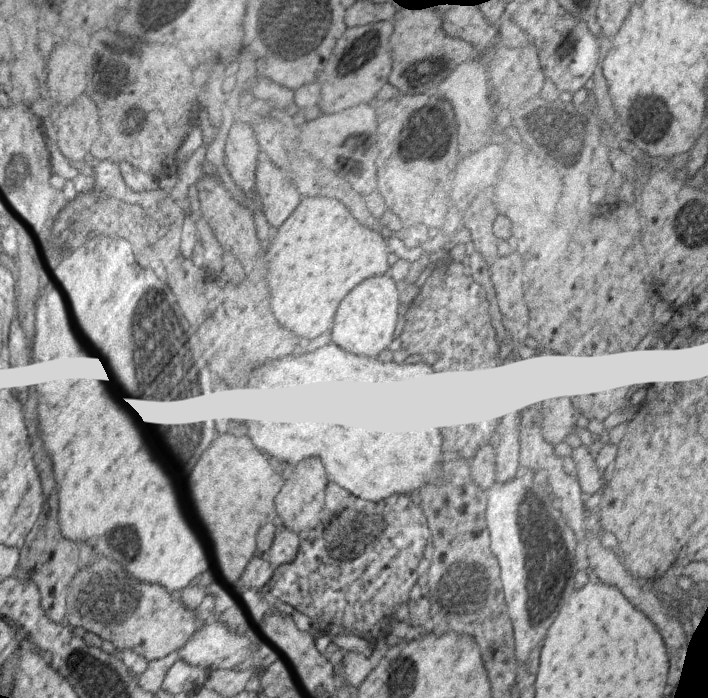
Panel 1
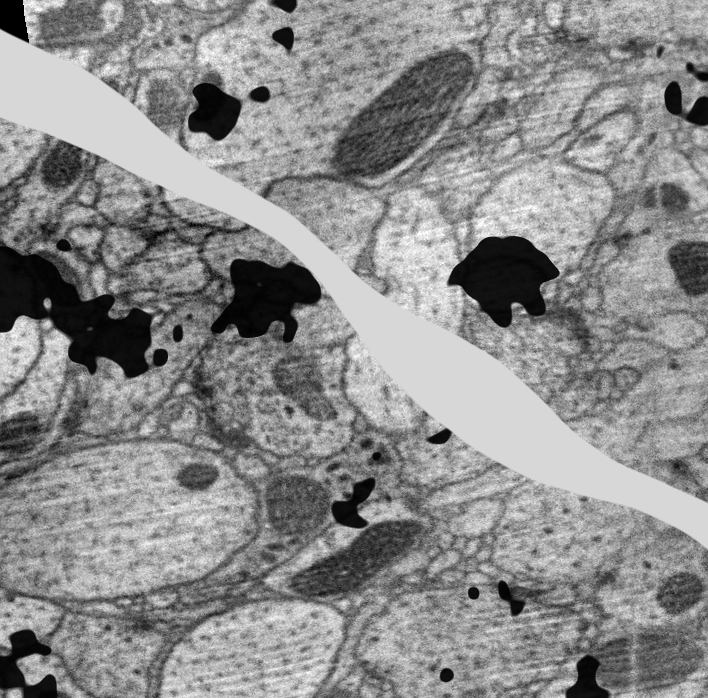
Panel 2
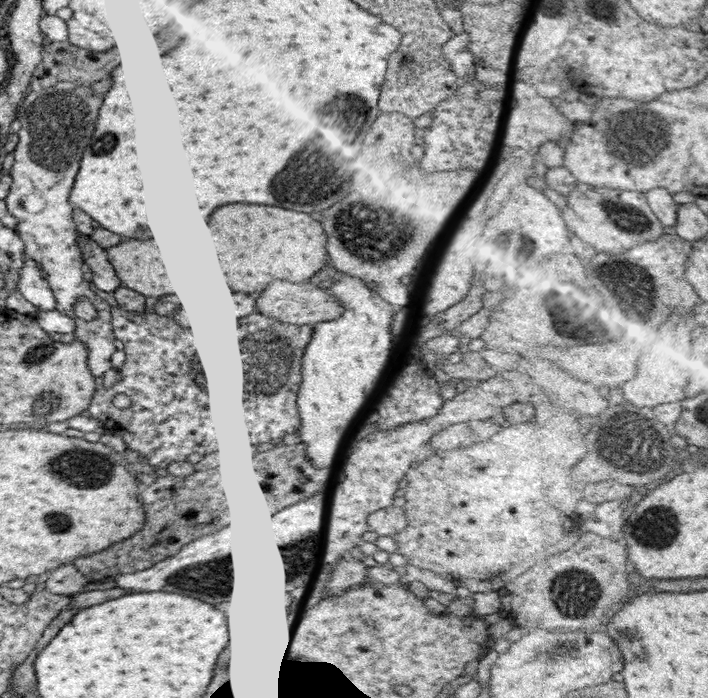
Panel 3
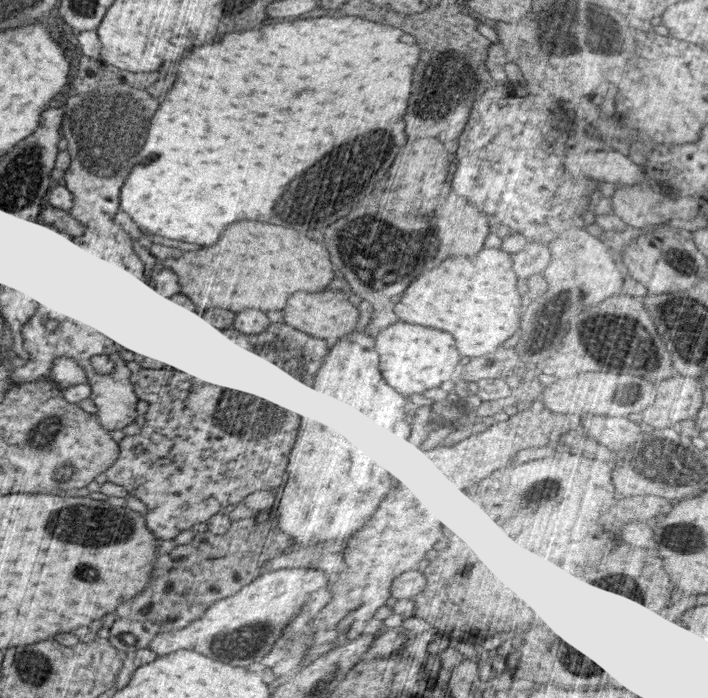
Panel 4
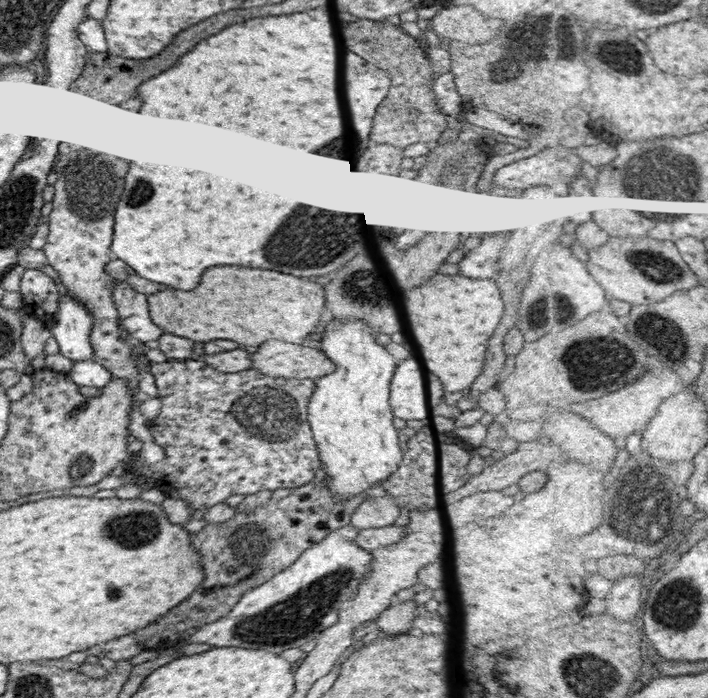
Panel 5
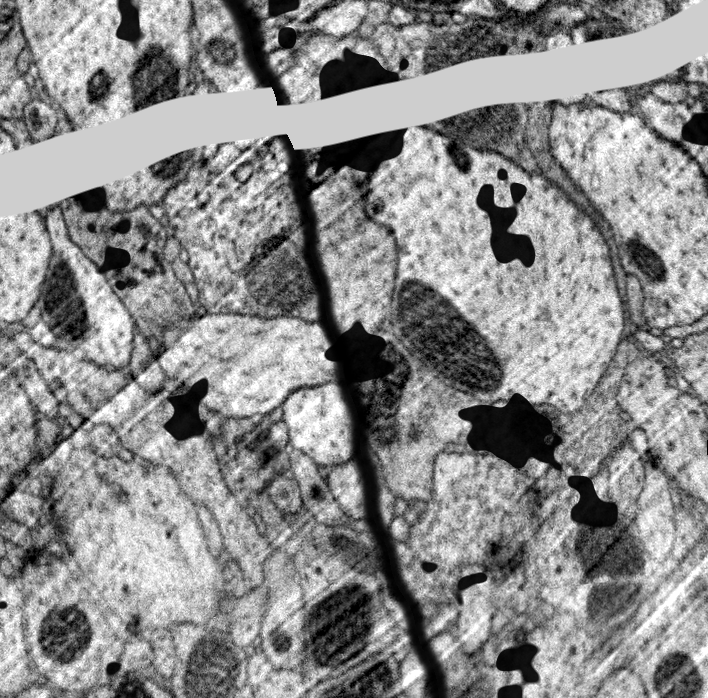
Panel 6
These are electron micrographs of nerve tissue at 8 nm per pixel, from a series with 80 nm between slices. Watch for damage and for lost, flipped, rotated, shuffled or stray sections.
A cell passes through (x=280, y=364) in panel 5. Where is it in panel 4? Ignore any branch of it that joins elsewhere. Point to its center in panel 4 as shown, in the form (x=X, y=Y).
(x=328, y=316)

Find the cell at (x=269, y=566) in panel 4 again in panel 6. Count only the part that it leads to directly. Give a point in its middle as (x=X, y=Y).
(x=145, y=370)

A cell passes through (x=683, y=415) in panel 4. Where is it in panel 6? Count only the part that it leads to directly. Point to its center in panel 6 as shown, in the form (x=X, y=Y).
(x=282, y=694)

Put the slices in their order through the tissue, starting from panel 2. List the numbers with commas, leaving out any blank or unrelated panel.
2, 1, 5, 3, 6, 4

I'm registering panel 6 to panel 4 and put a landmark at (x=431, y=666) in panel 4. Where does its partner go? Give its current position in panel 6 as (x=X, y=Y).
(x=17, y=469)

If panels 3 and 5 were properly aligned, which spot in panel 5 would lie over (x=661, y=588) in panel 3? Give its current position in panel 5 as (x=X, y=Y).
(x=680, y=673)

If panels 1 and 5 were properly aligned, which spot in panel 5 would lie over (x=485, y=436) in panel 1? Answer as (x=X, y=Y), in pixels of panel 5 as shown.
(x=399, y=510)

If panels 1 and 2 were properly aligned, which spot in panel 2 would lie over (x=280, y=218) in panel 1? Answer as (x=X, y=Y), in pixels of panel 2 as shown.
(x=577, y=162)

